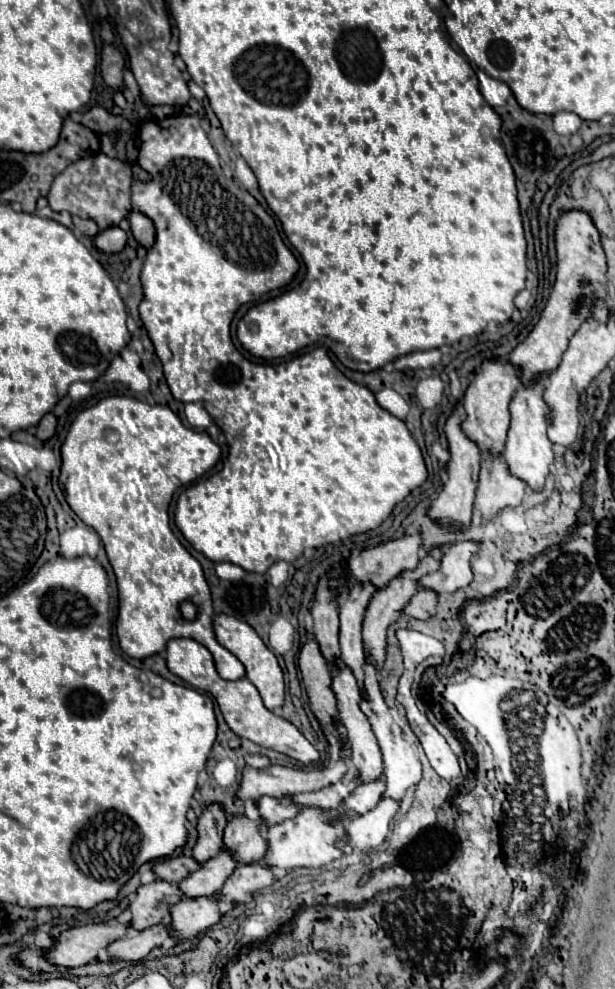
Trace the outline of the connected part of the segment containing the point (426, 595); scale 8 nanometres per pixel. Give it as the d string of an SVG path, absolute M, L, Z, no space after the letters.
M418 590L410 600L408 608L404 610L404 614L424 620L436 612L436 604L438 604L438 594L434 594L434 590Z

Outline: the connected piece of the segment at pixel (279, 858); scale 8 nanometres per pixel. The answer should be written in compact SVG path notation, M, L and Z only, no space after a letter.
M300 810L296 818L280 822L278 826L270 826L266 836L270 840L272 852L266 864L272 868L320 868L336 858L342 858L346 848L336 848L336 844L348 838L346 824L350 822L342 822L342 826L326 826L326 822L322 822L326 814L334 814L334 810Z

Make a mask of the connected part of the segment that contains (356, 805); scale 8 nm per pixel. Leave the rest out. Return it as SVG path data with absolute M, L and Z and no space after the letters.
M382 776L378 778L378 782L368 782L366 786L358 786L338 808L340 812L346 812L350 818L356 818L368 810L372 810L376 806L376 802L382 796L382 790L386 788L386 782L382 782Z

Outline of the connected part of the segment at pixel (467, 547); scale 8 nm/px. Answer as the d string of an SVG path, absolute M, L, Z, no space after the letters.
M464 540L456 542L450 552L442 556L442 564L436 572L424 576L420 580L420 586L434 588L438 594L454 592L458 588L464 588L472 582L472 570L470 570L470 558L480 550L478 540Z

